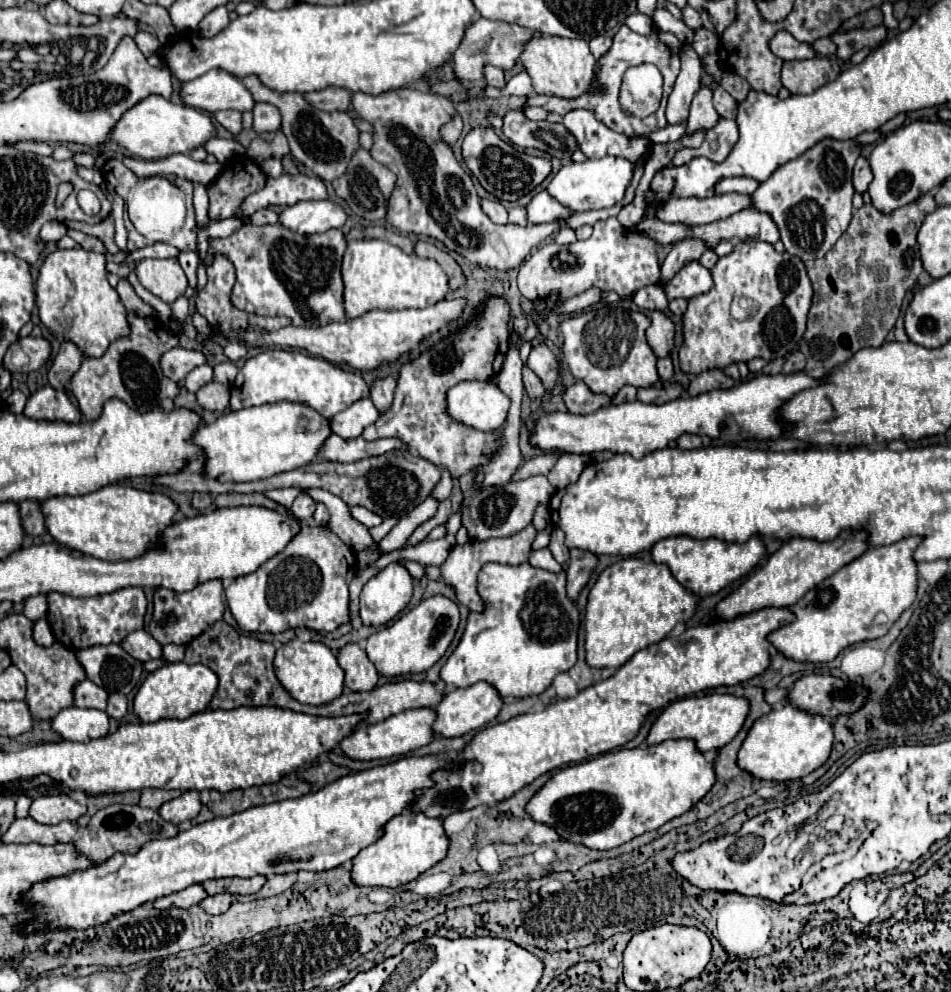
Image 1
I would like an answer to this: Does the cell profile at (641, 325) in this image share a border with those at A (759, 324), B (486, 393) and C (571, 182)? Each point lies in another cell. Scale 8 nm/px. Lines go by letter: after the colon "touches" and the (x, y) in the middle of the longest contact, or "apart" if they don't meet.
A: apart
B: apart
C: apart

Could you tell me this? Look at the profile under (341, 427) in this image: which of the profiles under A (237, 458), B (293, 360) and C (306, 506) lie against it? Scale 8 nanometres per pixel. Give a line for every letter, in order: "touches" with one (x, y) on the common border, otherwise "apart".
A: touches (330, 426)
B: touches (349, 406)
C: apart

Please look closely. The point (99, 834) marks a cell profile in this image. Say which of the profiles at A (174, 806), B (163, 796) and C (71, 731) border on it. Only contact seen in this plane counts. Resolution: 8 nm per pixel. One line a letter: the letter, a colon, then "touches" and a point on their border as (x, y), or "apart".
A: touches (167, 820)
B: touches (148, 807)
C: apart

